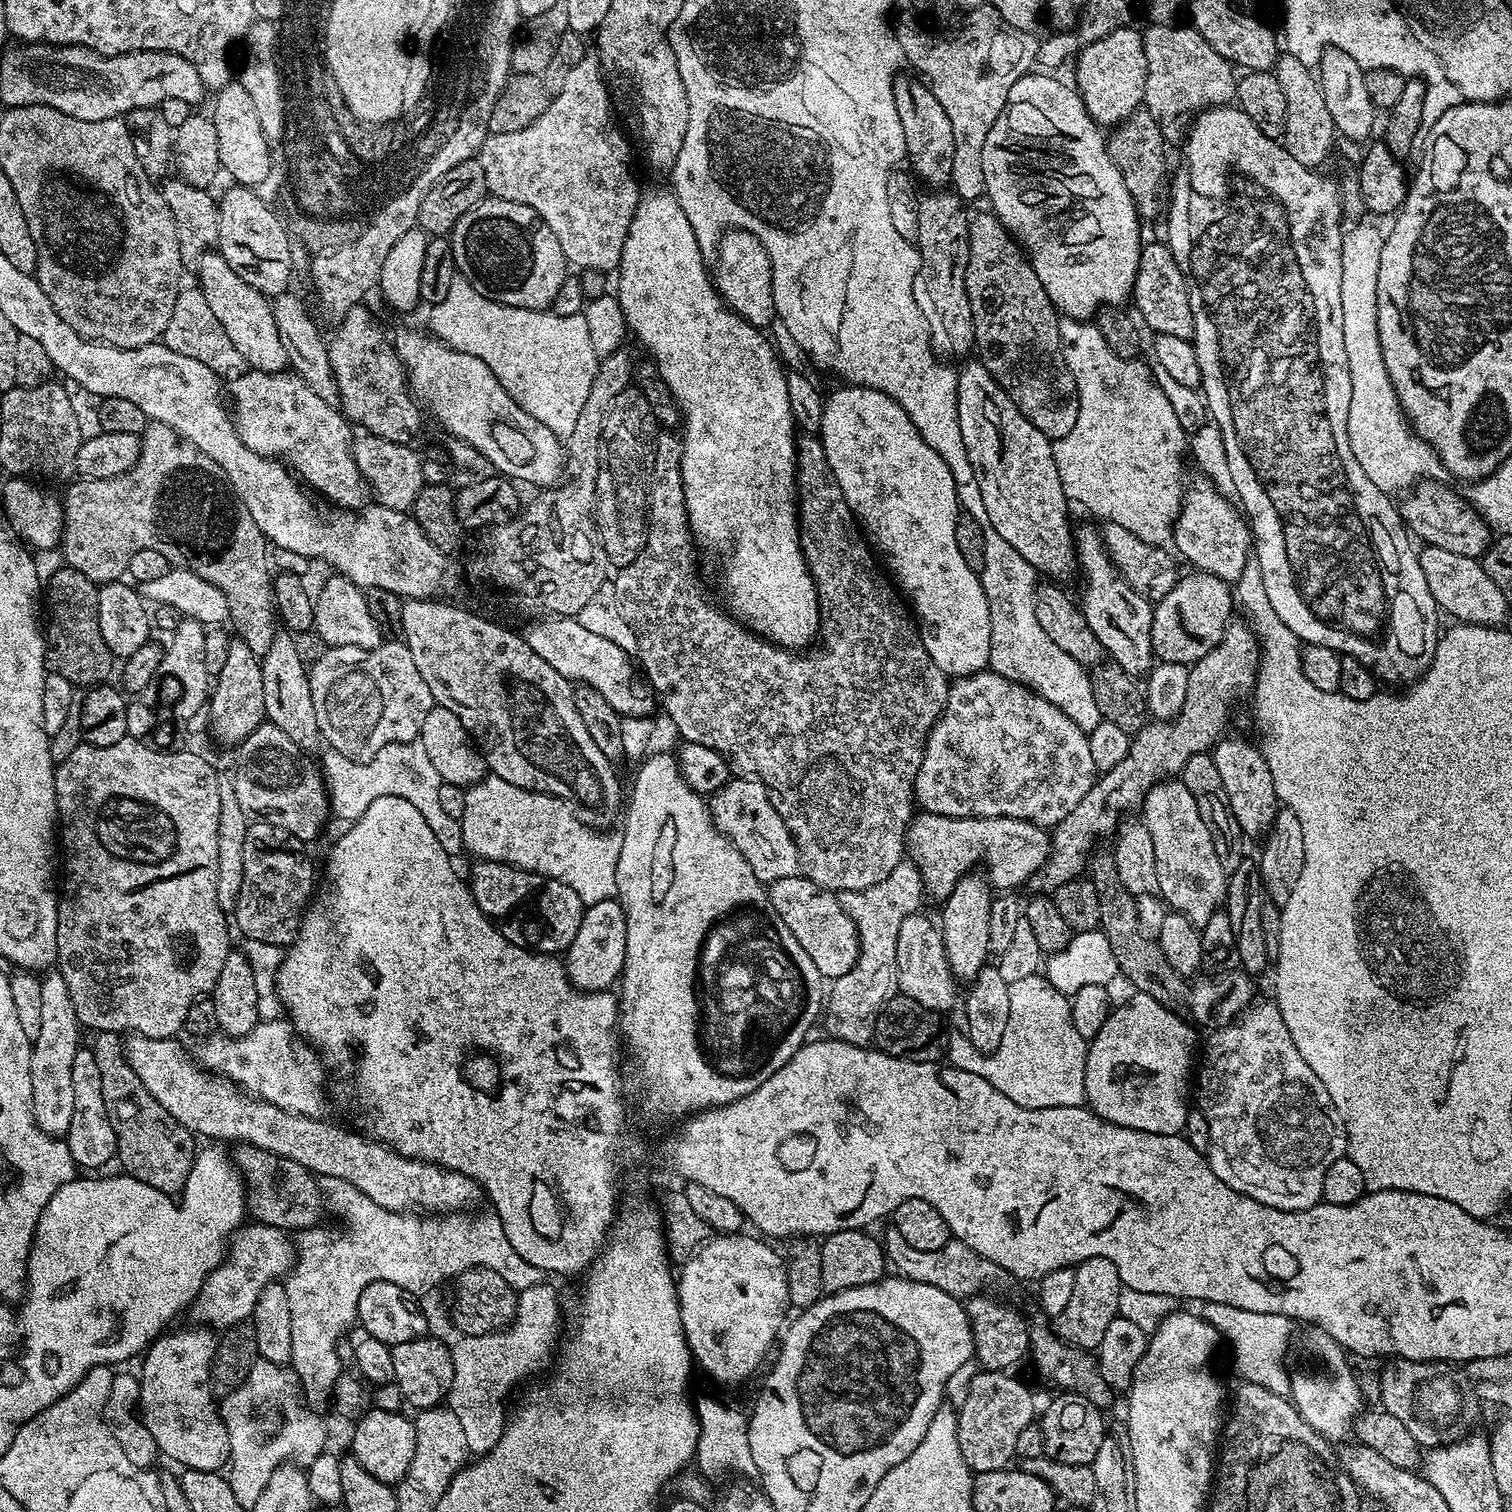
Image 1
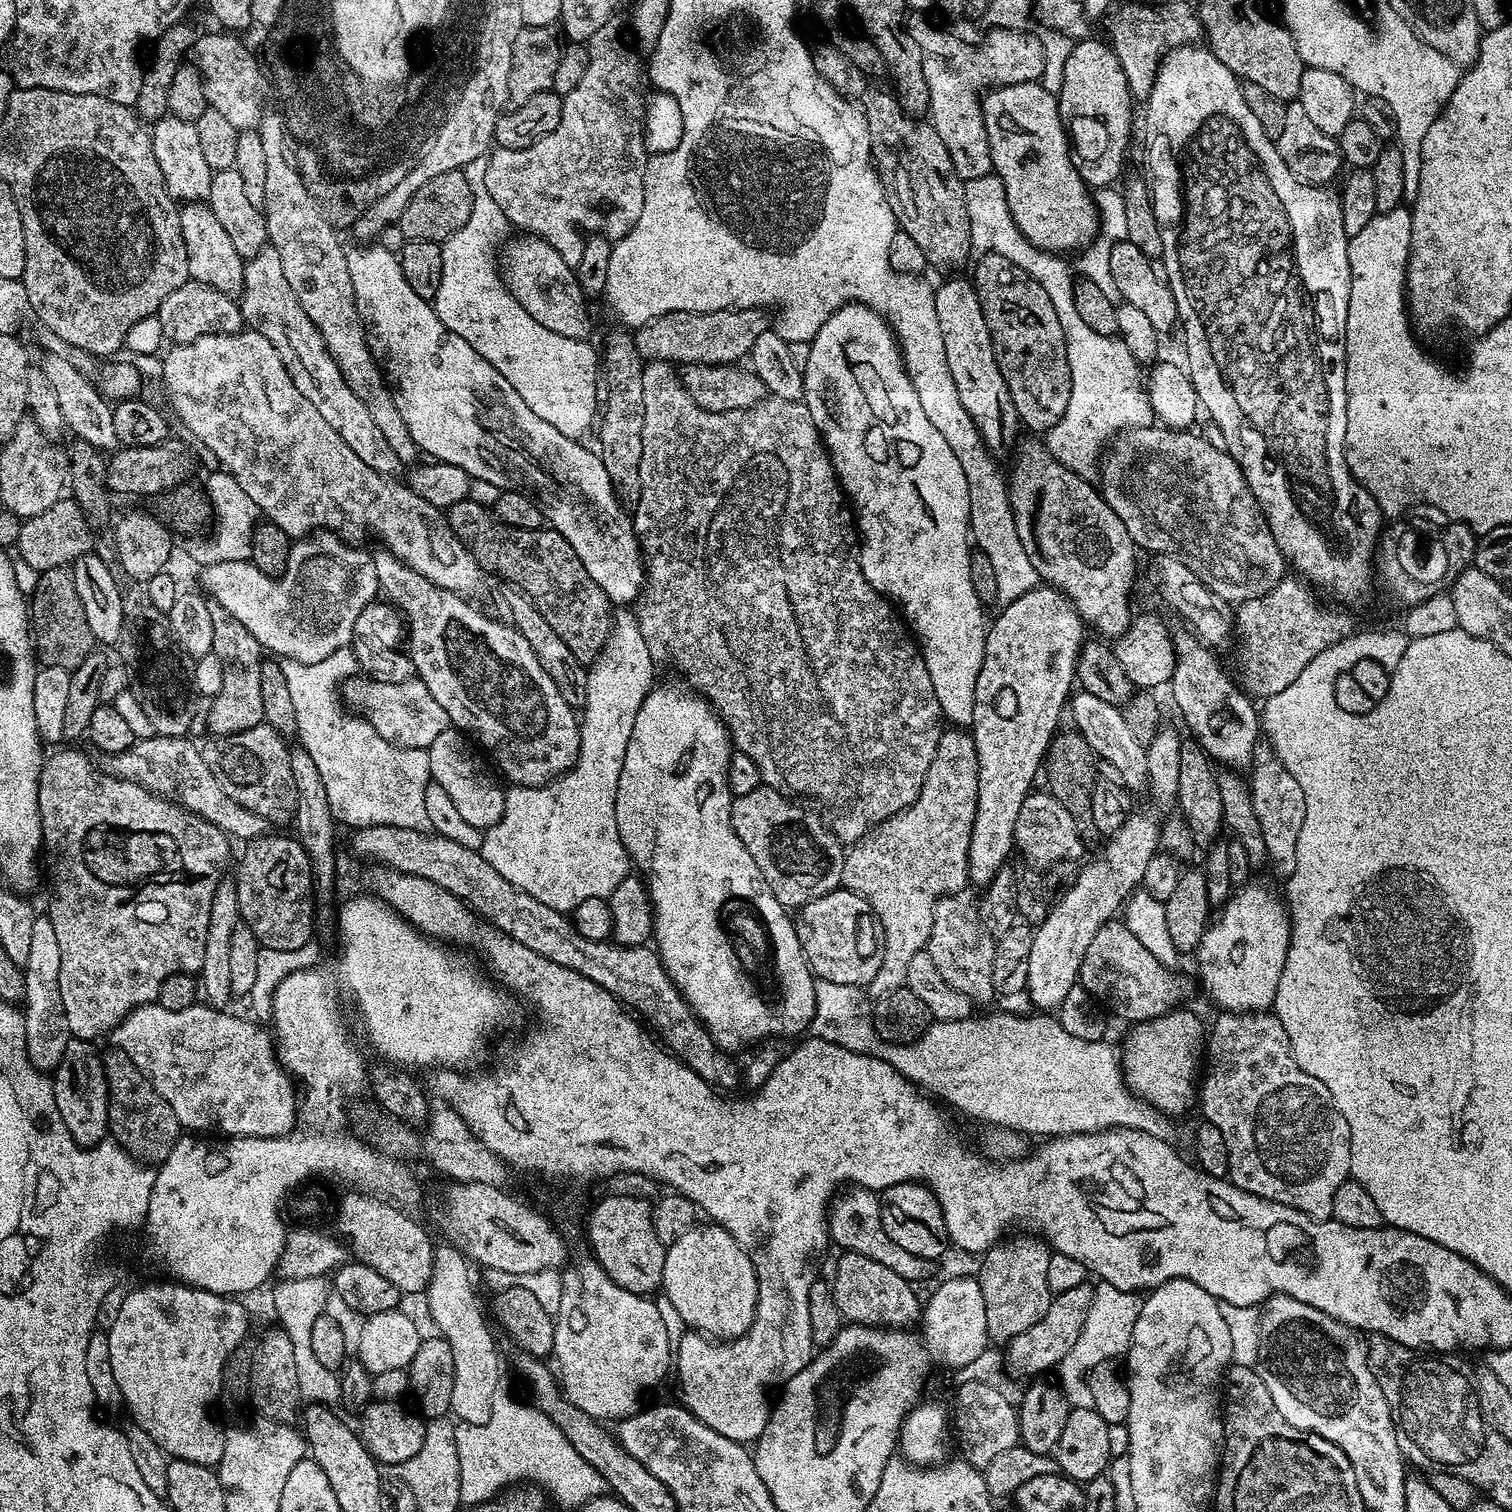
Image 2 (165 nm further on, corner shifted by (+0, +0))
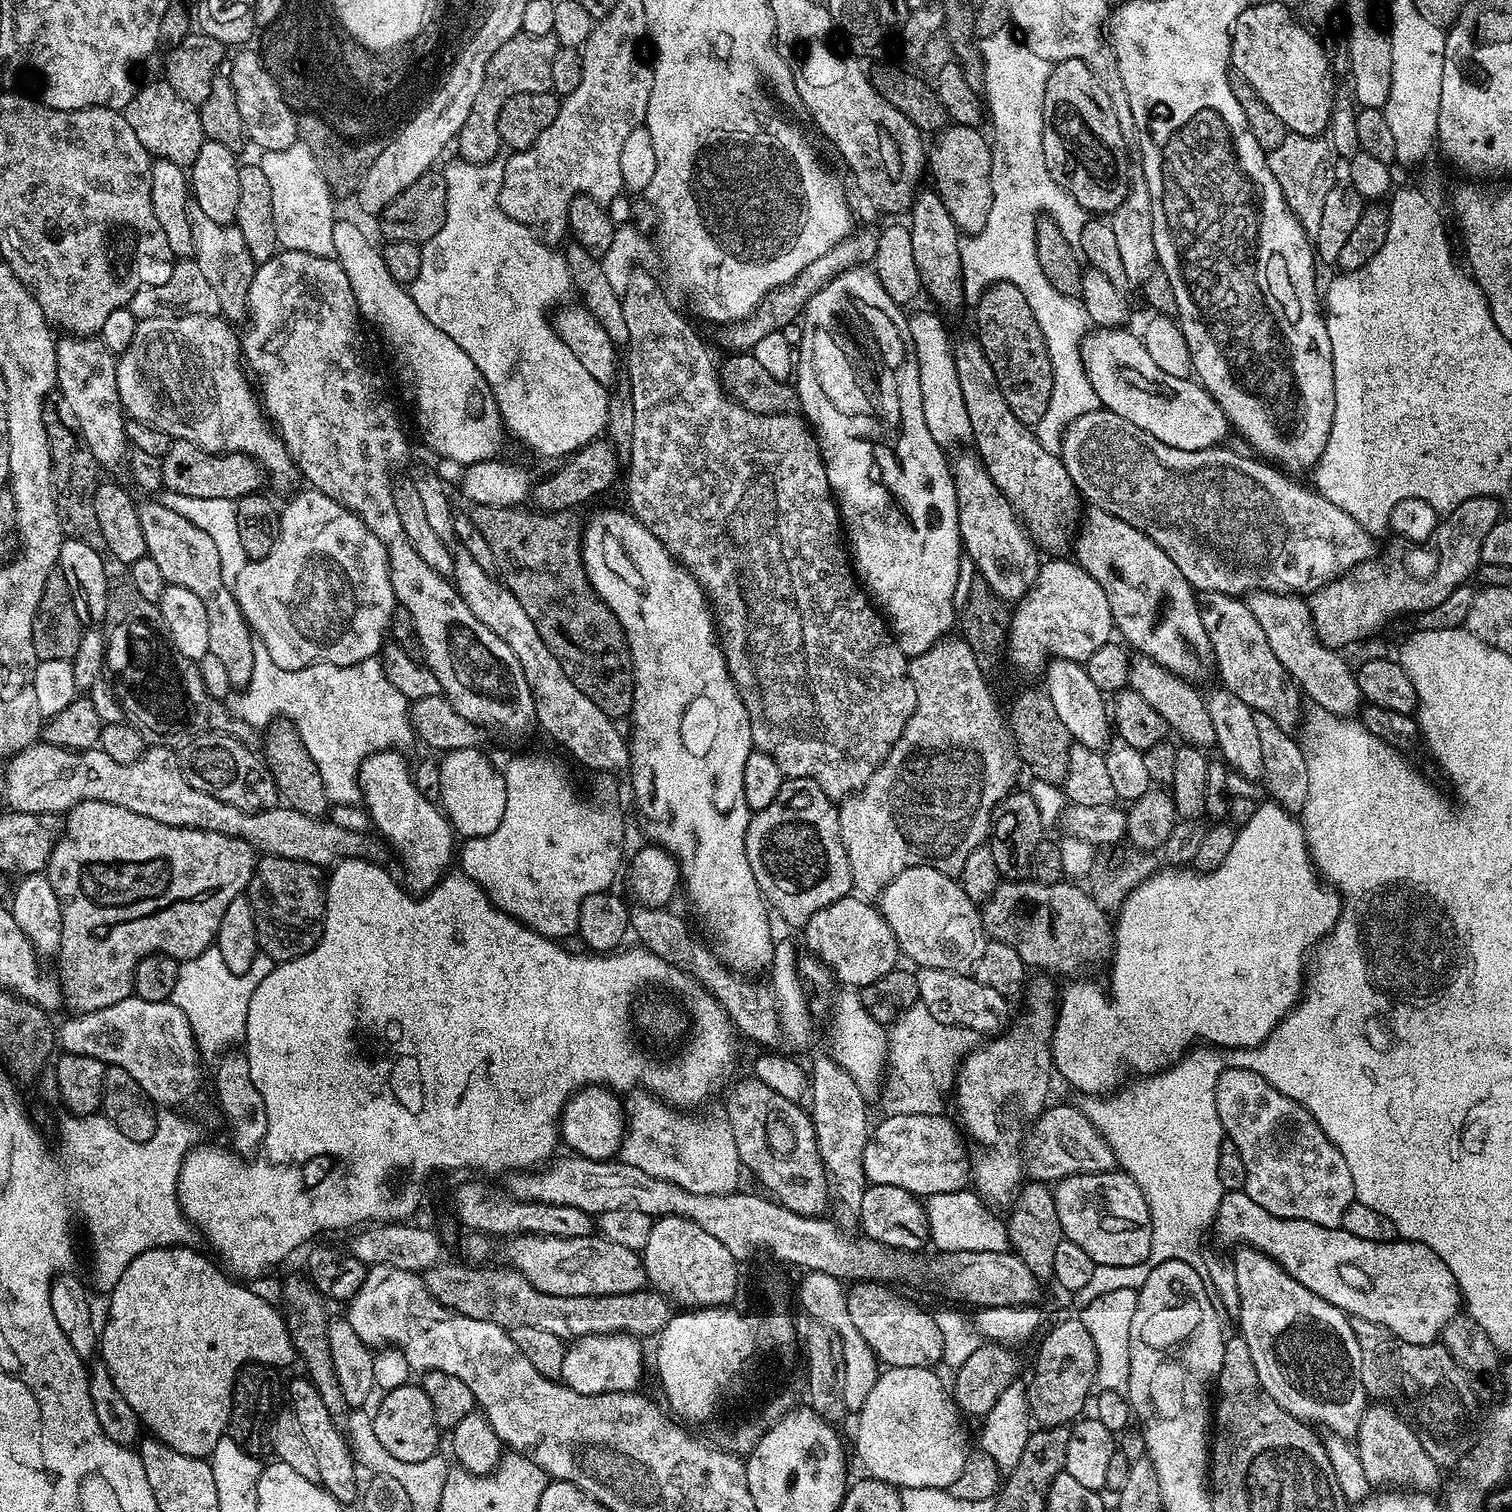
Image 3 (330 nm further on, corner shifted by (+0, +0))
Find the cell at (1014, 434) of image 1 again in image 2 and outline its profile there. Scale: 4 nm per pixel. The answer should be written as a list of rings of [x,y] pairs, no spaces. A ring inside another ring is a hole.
[[[953,275],[945,284],[936,284],[934,291],[934,310],[938,310],[938,327],[942,329],[942,347],[946,350],[946,362],[950,366],[950,375],[954,377],[954,386],[958,390],[958,402],[966,406],[966,414],[976,423],[977,430],[984,440],[989,452],[999,454],[1004,452],[1012,443],[1017,443],[1016,435],[1022,432],[1020,416],[1016,413],[1014,402],[1010,398],[1010,390],[1006,386],[1006,378],[1002,378],[1002,370],[998,370],[996,355],[990,342],[990,330],[986,330],[986,318],[978,302],[978,294],[972,287],[971,279]]]

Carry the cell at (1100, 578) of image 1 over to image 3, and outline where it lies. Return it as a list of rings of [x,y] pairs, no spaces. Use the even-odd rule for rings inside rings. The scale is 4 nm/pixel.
[[[971,339],[965,344],[955,345],[954,366],[958,370],[958,386],[962,386],[962,402],[966,402],[966,415],[970,418],[971,443],[976,444],[975,455],[990,474],[994,486],[1002,490],[1016,511],[1029,537],[1045,553],[1067,553],[1064,551],[1067,548],[1069,551],[1082,516],[1082,500],[1078,490],[1059,455],[1042,450],[1035,431],[1014,418],[979,339]]]

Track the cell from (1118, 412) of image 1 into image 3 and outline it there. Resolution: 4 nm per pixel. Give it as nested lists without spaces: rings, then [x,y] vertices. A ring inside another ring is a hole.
[[[1028,176],[1028,184],[1020,184],[1020,188],[1016,188],[1016,192],[1004,192],[1004,188],[1000,188],[1000,180],[992,179],[990,218],[986,218],[986,226],[982,226],[982,230],[965,235],[961,239],[960,257],[962,258],[962,278],[968,276],[968,291],[964,293],[964,296],[972,296],[972,288],[980,288],[980,284],[990,288],[997,282],[1007,282],[1018,286],[1018,290],[1022,290],[1026,302],[1030,302],[1030,310],[1034,310],[1034,318],[1042,330],[1052,363],[1050,402],[1046,406],[1046,414],[1042,414],[1042,418],[1035,424],[1034,431],[1042,450],[1059,453],[1066,429],[1075,420],[1082,418],[1082,414],[1097,411],[1101,407],[1101,402],[1088,377],[1085,368],[1085,353],[1082,351],[1082,345],[1093,327],[1090,314],[1086,314],[1086,306],[1077,297],[1058,294],[1058,290],[1054,290],[1054,286],[1050,286],[1046,274],[1042,274],[1042,266],[1038,266],[1036,221],[1044,211],[1040,206],[1040,200],[1036,200],[1036,196],[1040,196],[1040,192],[1036,192],[1036,184],[1032,184],[1032,176]]]

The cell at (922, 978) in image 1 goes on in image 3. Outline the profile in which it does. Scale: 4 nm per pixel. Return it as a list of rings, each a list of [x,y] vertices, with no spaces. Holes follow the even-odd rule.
[[[921,967],[915,969],[915,974],[919,1003],[924,1004],[926,1010],[930,1010],[930,1015],[938,1018],[938,1022],[946,1026],[969,1028],[981,1034],[1000,1034],[1009,1027],[1009,1001],[1002,994],[998,994],[998,990],[990,990],[990,986],[978,982],[975,975]]]

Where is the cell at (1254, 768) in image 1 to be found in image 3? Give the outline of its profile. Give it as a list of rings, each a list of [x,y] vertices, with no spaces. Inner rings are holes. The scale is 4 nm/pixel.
[[[1089,507],[1086,519],[1074,540],[1074,559],[1082,565],[1086,574],[1106,590],[1106,602],[1110,602],[1110,614],[1117,633],[1120,632],[1136,647],[1141,656],[1149,656],[1160,663],[1166,670],[1189,682],[1213,679],[1216,657],[1212,654],[1212,643],[1206,634],[1206,626],[1202,626],[1202,614],[1197,589],[1192,587],[1186,578],[1182,578],[1182,570],[1174,566],[1170,554],[1162,550],[1145,534],[1134,530],[1130,522],[1122,522],[1122,518],[1114,518],[1101,508]]]

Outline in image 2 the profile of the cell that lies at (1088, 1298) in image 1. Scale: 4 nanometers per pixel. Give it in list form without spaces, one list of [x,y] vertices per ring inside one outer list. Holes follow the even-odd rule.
[[[1082,1283],[1072,1290],[1060,1295],[1053,1295],[1050,1310],[1035,1324],[1022,1334],[1009,1340],[1006,1345],[1006,1368],[1017,1377],[1027,1372],[1044,1372],[1047,1368],[1055,1369],[1074,1350],[1074,1342],[1078,1342],[1078,1334],[1082,1334],[1082,1326],[1086,1326],[1086,1314],[1090,1314],[1090,1302],[1094,1288],[1091,1283]]]

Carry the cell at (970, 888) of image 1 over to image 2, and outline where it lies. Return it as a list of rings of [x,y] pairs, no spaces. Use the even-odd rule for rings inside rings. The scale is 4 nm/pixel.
[[[1037,586],[1022,598],[1009,600],[1003,605],[1000,617],[996,621],[989,623],[986,628],[984,638],[984,661],[982,670],[978,670],[978,682],[974,690],[974,714],[970,725],[970,735],[976,747],[976,761],[978,762],[978,802],[976,803],[976,813],[974,814],[974,830],[970,834],[970,854],[968,855],[968,878],[973,885],[986,886],[998,874],[1000,868],[1009,863],[1008,855],[1014,852],[1014,822],[1018,822],[1018,810],[1022,810],[1022,802],[1033,791],[1036,780],[1036,771],[1041,771],[1048,755],[1048,746],[1052,743],[1061,727],[1060,715],[1065,715],[1066,705],[1074,692],[1074,681],[1076,680],[1076,659],[1080,653],[1080,647],[1084,645],[1086,639],[1086,625],[1083,618],[1078,614],[1078,610],[1070,602],[1070,598],[1065,592],[1060,592],[1051,586]]]

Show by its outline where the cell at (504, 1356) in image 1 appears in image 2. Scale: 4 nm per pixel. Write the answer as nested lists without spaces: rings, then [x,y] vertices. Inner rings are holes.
[[[497,1398],[493,1402],[493,1410],[490,1414],[490,1422],[484,1426],[472,1426],[464,1423],[456,1424],[458,1465],[461,1470],[461,1496],[460,1503],[464,1506],[474,1504],[486,1504],[495,1501],[501,1495],[502,1490],[509,1486],[516,1486],[519,1480],[528,1480],[535,1474],[554,1495],[560,1496],[564,1504],[579,1506],[585,1500],[592,1499],[609,1491],[607,1482],[570,1446],[566,1434],[545,1412],[531,1403],[523,1404],[520,1400],[503,1400]]]

